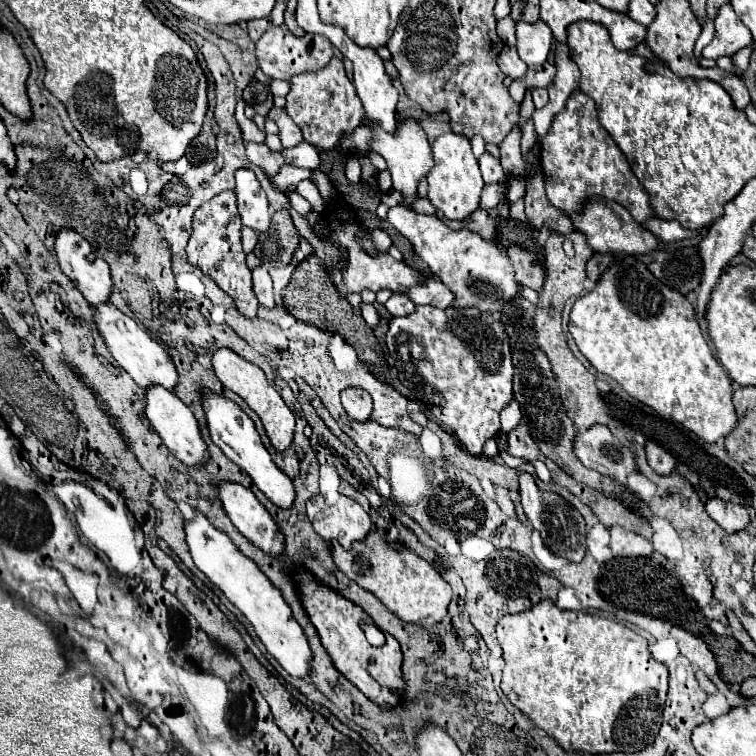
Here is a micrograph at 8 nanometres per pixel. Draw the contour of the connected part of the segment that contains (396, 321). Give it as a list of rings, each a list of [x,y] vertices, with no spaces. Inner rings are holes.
[[[423,305],[423,307],[415,307],[415,311],[407,317],[393,317],[389,321],[389,331],[385,335],[385,341],[387,341],[387,349],[389,349],[389,355],[395,359],[395,367],[399,371],[399,381],[411,391],[411,395],[439,421],[443,423],[449,431],[455,433],[455,437],[461,441],[461,445],[473,453],[473,455],[481,455],[483,451],[483,443],[491,437],[495,437],[501,429],[501,423],[499,423],[499,413],[501,409],[513,399],[513,389],[511,389],[511,381],[513,381],[513,363],[511,363],[511,347],[509,347],[509,337],[503,329],[503,323],[499,321],[499,317],[491,315],[491,313],[481,313],[477,309],[461,309],[461,307],[451,307],[451,309],[437,309],[437,307],[429,307],[429,305]]]

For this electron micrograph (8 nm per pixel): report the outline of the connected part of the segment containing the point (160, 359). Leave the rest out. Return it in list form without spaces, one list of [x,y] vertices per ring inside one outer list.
[[[105,303],[105,305],[99,305],[99,307],[93,307],[95,311],[95,323],[97,323],[97,329],[101,333],[101,337],[105,339],[105,345],[107,349],[111,351],[111,355],[119,361],[119,365],[135,379],[137,385],[141,385],[143,389],[149,389],[151,385],[161,385],[169,391],[175,389],[177,385],[177,369],[175,369],[175,363],[169,355],[167,349],[163,349],[157,341],[153,341],[139,325],[135,319],[123,315],[119,309],[115,309],[111,303]]]

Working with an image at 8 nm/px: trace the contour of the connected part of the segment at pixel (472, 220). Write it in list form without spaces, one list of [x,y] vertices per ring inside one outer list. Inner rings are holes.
[[[477,209],[475,213],[471,213],[471,217],[463,219],[463,221],[449,221],[440,210],[436,211],[436,215],[453,229],[465,227],[469,231],[479,233],[483,239],[489,239],[489,241],[495,239],[495,219],[491,219],[485,209]]]

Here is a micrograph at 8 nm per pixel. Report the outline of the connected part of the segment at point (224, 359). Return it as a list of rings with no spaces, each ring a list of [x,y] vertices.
[[[219,349],[215,355],[213,355],[213,369],[215,369],[215,375],[219,377],[219,381],[235,391],[257,415],[259,419],[263,421],[263,427],[267,431],[267,437],[271,439],[273,447],[277,451],[285,451],[291,441],[293,441],[293,429],[295,429],[295,415],[289,411],[289,407],[283,403],[281,395],[275,391],[275,387],[267,381],[265,373],[253,365],[251,361],[245,361],[243,357],[239,357],[235,351],[231,349]]]

